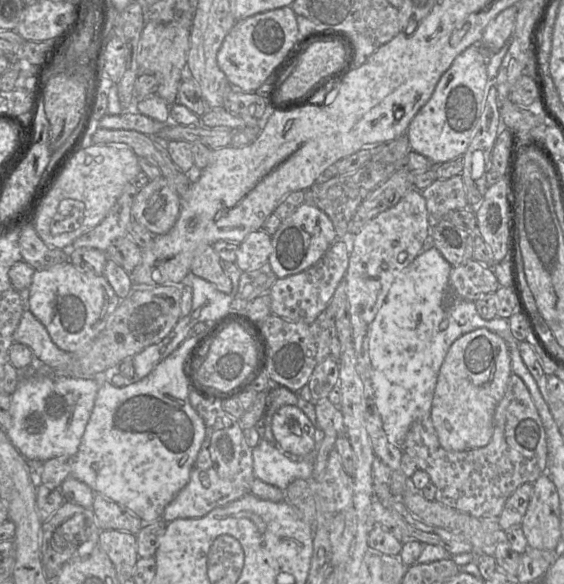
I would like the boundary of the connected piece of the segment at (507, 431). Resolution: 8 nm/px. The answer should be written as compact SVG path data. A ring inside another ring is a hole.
M511 374L505 394L494 412L493 436L490 442L478 449L465 451L445 450L438 440L430 416L419 419L410 426L401 446L404 453L425 471L436 487L435 501L474 517L499 517L507 499L524 483L534 483L547 472L546 432L528 388L522 379Z

